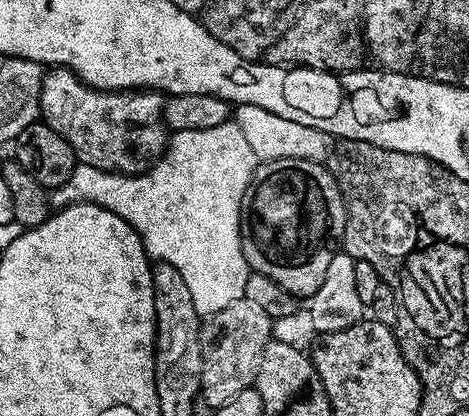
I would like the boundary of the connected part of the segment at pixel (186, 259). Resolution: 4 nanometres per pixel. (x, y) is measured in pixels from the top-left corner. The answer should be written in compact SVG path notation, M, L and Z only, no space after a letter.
M236 105L233 120L221 123L221 127L186 129L170 134L162 157L152 164L145 173L116 173L110 169L98 169L76 163L69 179L61 187L50 190L52 210L58 211L70 205L89 203L121 215L125 223L139 232L148 258L156 262L171 264L181 273L192 295L193 306L200 315L210 315L229 307L233 299L241 299L249 266L239 238L239 212L247 185L255 173L257 158L260 162L277 159L305 159L306 161L326 162L331 152L332 138L317 127L305 127L305 123L293 123L293 119L281 119L265 107Z

